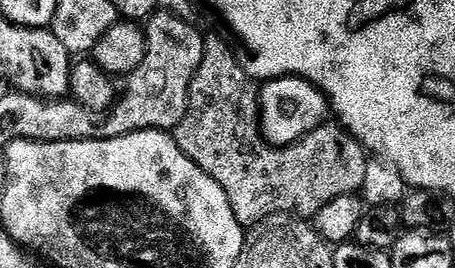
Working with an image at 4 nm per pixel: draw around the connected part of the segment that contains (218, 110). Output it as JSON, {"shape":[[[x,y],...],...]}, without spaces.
{"shape":[[[209,36],[204,42],[204,58],[192,80],[188,110],[182,123],[176,125],[174,136],[181,151],[194,164],[202,167],[202,171],[206,171],[206,175],[210,175],[210,179],[222,187],[222,191],[226,191],[226,199],[230,199],[230,207],[234,207],[238,223],[245,227],[259,226],[276,213],[315,218],[316,213],[330,203],[330,199],[360,193],[370,160],[364,146],[359,145],[339,123],[320,125],[292,145],[271,145],[260,129],[260,91],[257,82],[220,37]]]}

